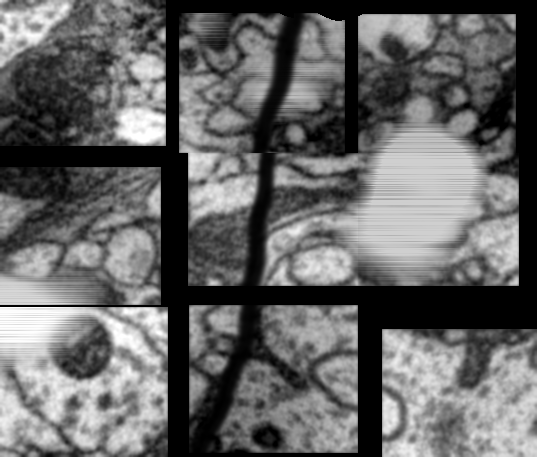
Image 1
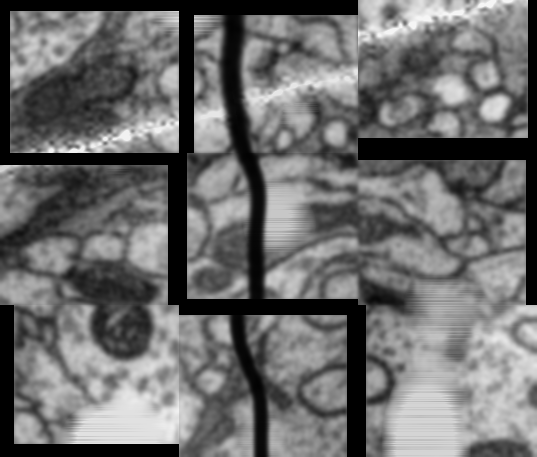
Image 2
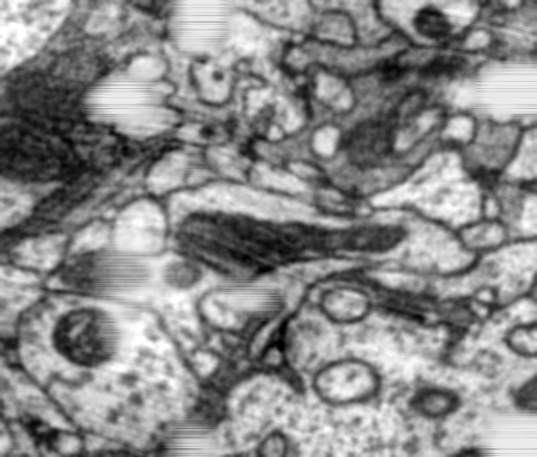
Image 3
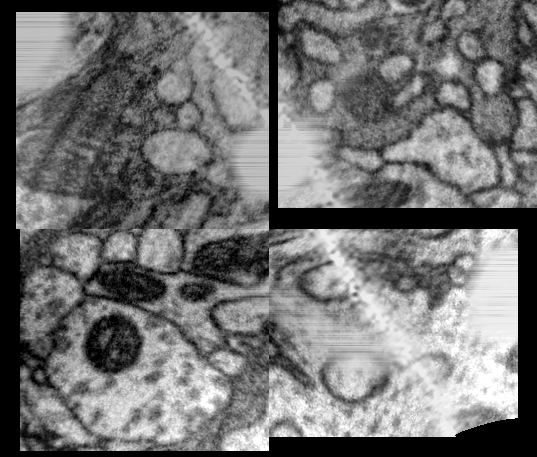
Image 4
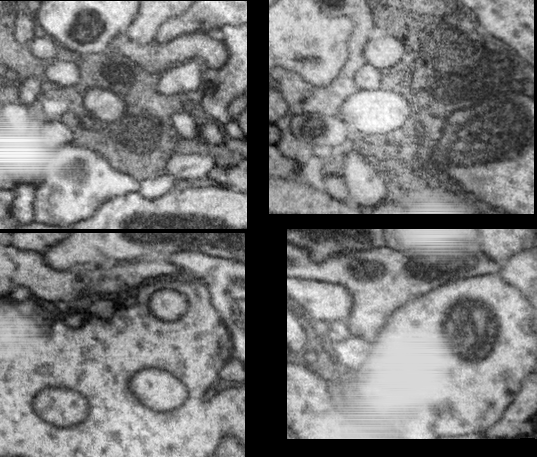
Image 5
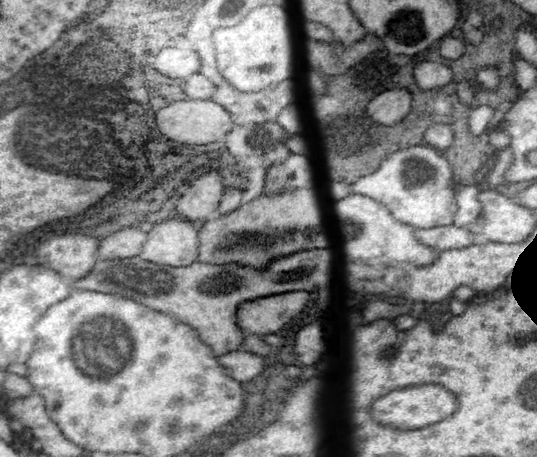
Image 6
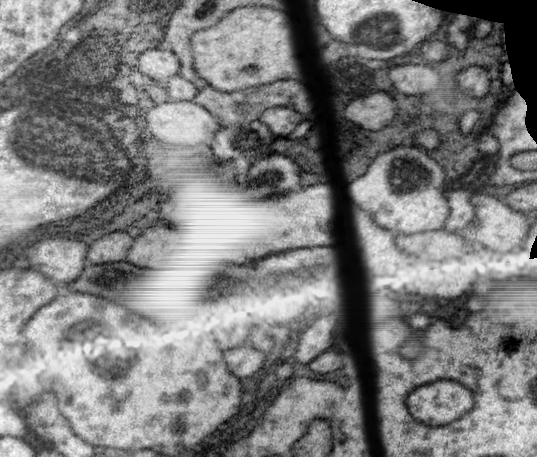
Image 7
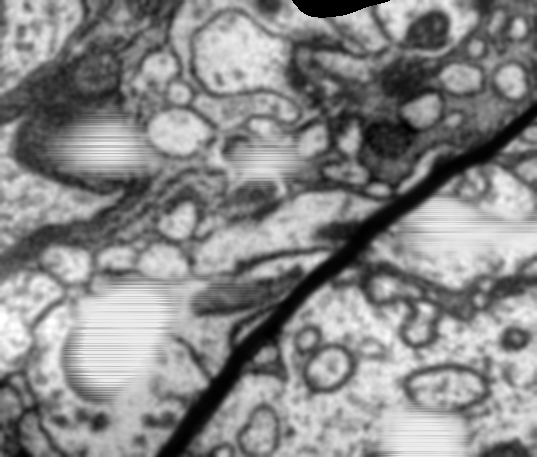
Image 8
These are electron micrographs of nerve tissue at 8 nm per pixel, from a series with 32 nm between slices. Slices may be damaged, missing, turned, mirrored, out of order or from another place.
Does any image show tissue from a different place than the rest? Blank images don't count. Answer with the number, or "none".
none

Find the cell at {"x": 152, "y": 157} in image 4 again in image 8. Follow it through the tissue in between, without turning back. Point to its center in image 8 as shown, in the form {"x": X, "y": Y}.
{"x": 171, "y": 132}

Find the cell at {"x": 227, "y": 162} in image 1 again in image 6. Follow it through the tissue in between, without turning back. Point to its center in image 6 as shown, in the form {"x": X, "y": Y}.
{"x": 233, "y": 199}

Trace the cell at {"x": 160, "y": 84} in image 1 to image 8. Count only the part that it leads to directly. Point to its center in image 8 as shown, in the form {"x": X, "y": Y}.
{"x": 178, "y": 93}

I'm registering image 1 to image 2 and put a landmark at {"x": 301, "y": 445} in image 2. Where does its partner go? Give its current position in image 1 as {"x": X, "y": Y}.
{"x": 321, "y": 433}

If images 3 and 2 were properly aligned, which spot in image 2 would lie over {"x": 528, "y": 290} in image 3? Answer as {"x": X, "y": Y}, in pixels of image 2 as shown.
{"x": 513, "y": 294}

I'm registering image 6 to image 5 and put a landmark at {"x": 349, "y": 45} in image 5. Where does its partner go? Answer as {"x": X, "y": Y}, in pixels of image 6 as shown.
{"x": 214, "y": 57}

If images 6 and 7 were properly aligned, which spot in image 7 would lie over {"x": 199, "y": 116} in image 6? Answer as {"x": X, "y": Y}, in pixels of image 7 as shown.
{"x": 180, "y": 118}

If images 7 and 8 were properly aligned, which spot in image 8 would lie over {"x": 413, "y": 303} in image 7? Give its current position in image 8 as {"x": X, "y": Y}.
{"x": 419, "y": 287}

